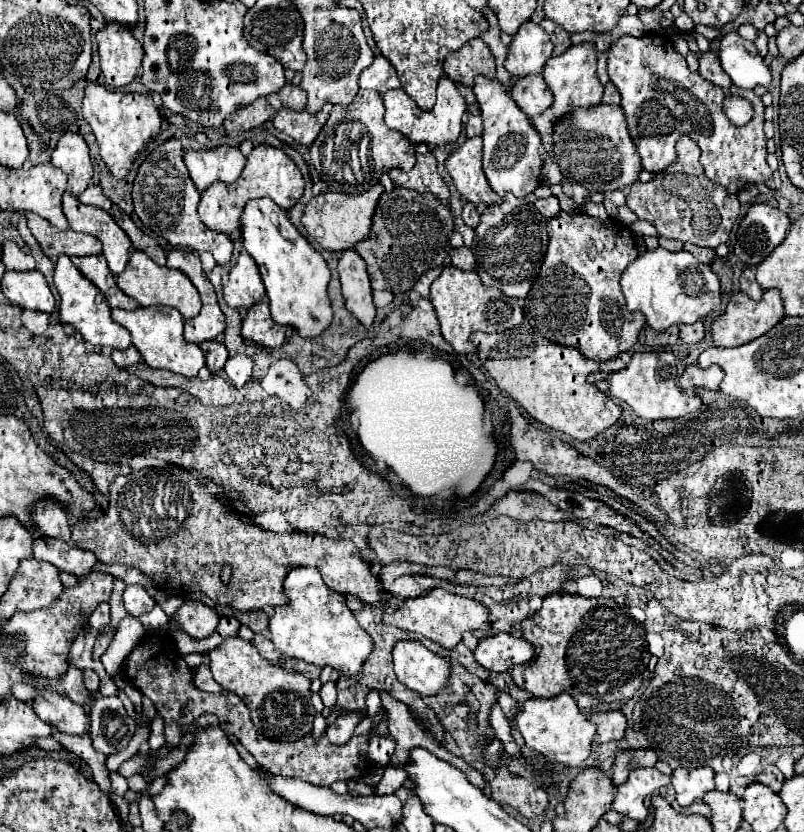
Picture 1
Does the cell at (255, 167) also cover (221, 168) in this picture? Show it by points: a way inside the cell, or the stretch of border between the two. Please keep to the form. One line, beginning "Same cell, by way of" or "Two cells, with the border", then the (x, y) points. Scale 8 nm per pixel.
Two cells, with the border (201, 193), (215, 181), (225, 182), (226, 184), (232, 184), (232, 182), (238, 180), (240, 174), (242, 173), (242, 170), (244, 169), (246, 157)

